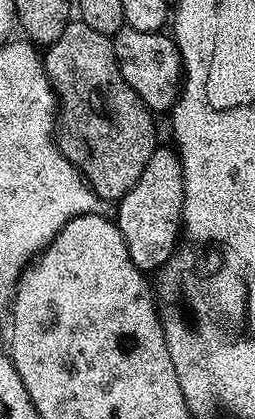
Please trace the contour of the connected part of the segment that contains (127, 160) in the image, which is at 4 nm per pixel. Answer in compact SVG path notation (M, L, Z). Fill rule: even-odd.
M71 21L67 23L64 33L60 33L60 37L45 48L44 62L56 100L56 142L59 151L81 173L99 200L122 199L124 193L128 193L128 189L140 181L140 173L144 173L144 165L148 165L148 157L152 157L160 139L154 132L155 116L121 76L113 38L96 33L96 29L88 29L88 25L80 21Z

